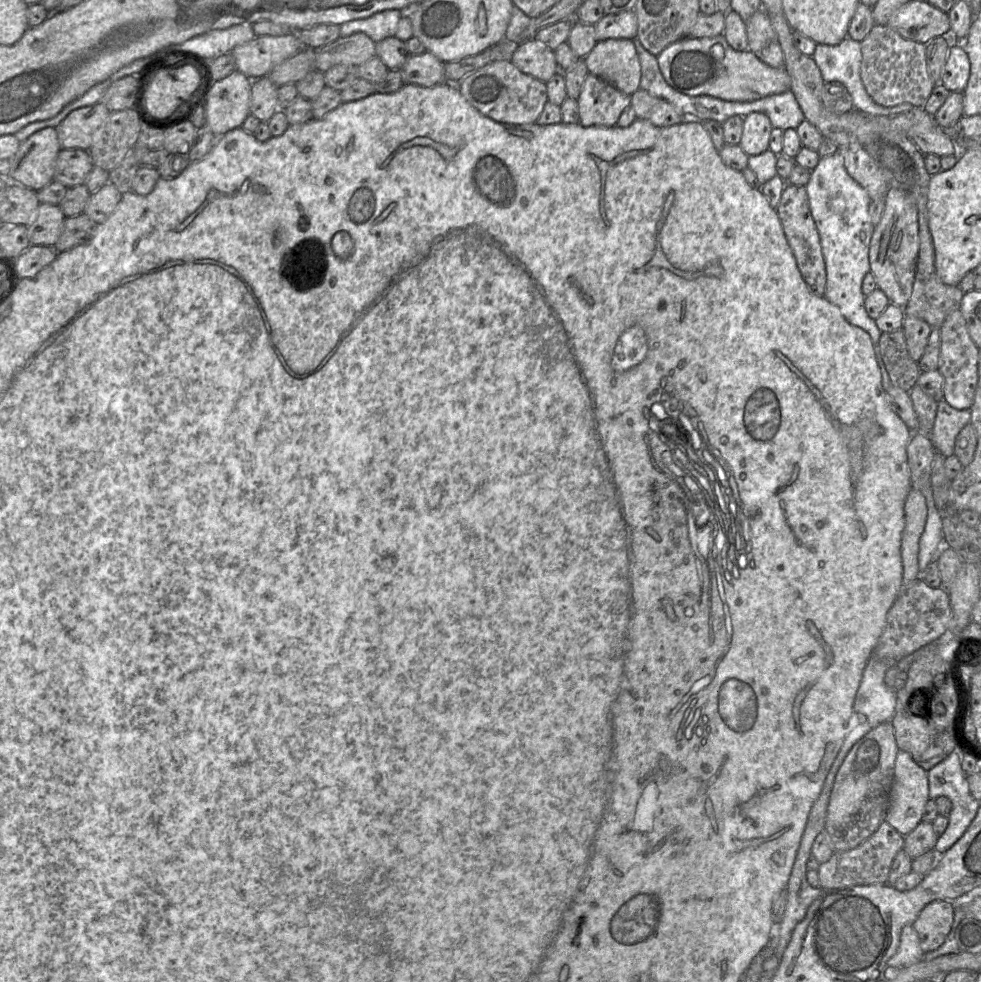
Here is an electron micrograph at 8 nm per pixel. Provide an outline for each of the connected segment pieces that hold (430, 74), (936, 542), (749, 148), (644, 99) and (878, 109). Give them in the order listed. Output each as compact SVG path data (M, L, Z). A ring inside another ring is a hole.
M427 51L410 55L399 71L404 84L431 87L446 82L444 63Z
M931 486L928 490L923 490L926 498L928 515L924 531L919 542L918 566L920 575L924 573L928 564L937 558L943 544L943 523L940 511L934 501Z
M761 112L748 114L744 117L739 146L748 156L765 152L769 147L772 129L772 124L765 114Z
M640 88L631 95L630 106L634 109L636 118L648 120L657 127L669 127L686 119L672 104L651 96Z
M848 36L837 45L817 44L812 58L819 68L822 79L825 83L840 82L846 87L852 97L853 107L855 110L868 113L870 115L893 116L908 112L914 108L910 103L903 103L894 107L884 107L872 100L866 92L860 77L860 66L862 60L861 43Z

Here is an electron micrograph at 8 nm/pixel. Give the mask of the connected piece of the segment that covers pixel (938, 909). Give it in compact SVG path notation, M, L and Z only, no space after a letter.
M935 900L927 904L912 923L924 953L943 944L951 928L954 905L949 900Z

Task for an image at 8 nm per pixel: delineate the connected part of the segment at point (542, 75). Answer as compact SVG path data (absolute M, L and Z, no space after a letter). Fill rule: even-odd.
M534 39L516 46L510 61L521 72L545 84L557 73L558 63L554 51Z

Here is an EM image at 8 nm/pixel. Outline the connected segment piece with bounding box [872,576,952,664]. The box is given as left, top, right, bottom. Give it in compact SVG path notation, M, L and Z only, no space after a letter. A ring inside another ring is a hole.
M920 576L906 590L901 590L886 615L886 625L873 651L873 657L896 663L920 647L935 641L950 628L952 608L947 590L932 588Z

